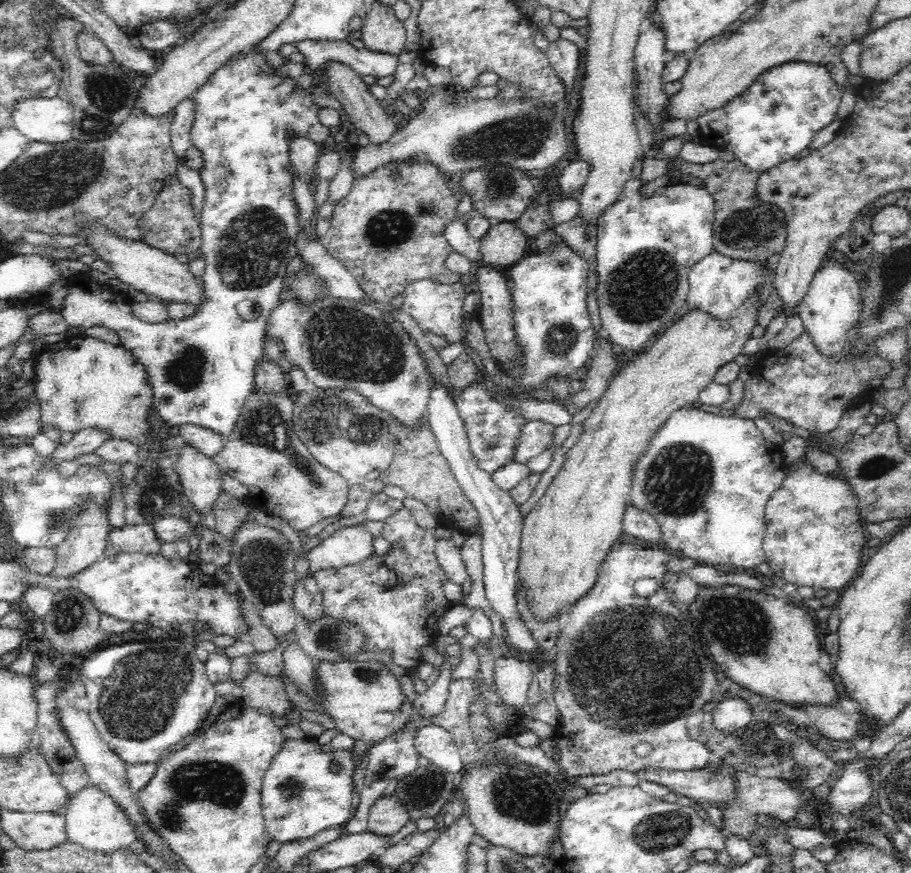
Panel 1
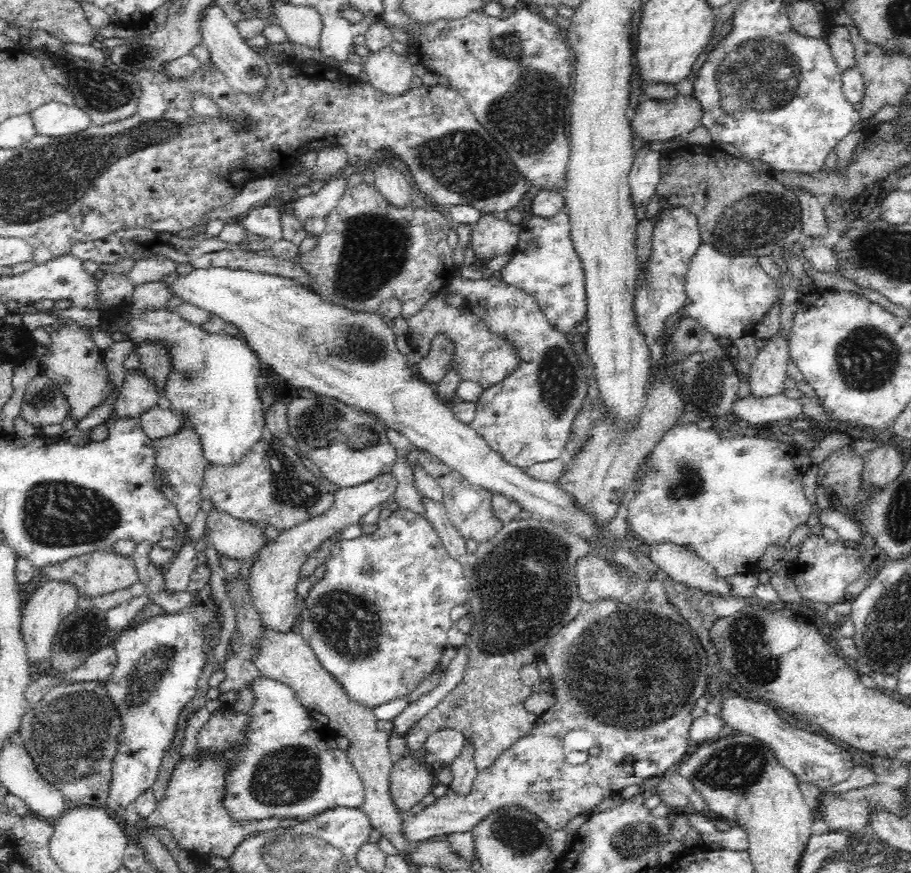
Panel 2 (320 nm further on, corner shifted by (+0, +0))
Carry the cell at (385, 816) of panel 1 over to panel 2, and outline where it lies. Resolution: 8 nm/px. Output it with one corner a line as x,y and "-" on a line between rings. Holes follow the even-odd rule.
412,757
395,759
389,776
391,805
403,817
410,814
418,802
430,794
435,777
425,765

